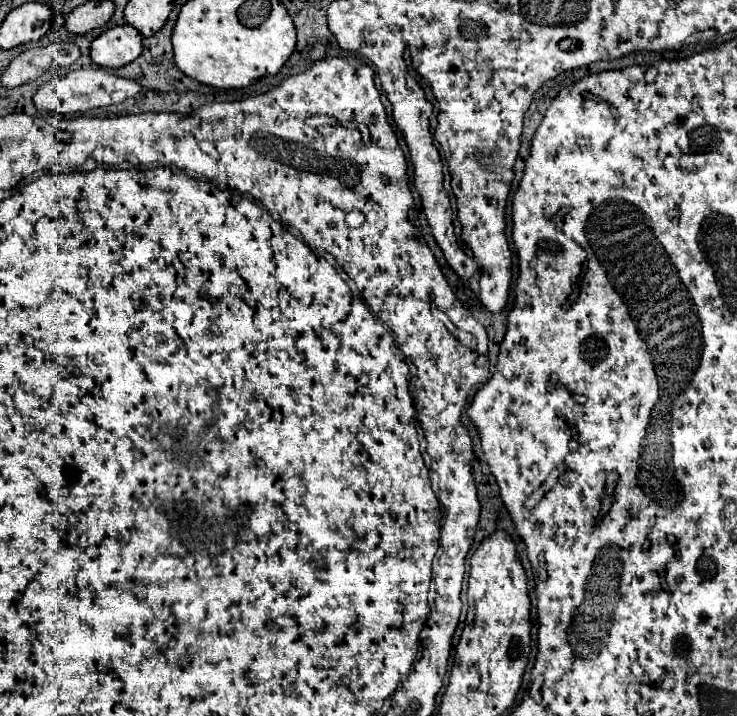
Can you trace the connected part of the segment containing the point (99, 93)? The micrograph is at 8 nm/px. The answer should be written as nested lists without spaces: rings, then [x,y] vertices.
[[[98,68],[98,70],[74,70],[68,76],[52,78],[44,86],[40,86],[38,92],[34,94],[34,100],[36,100],[34,106],[38,110],[48,110],[48,112],[58,112],[58,114],[76,114],[76,112],[84,112],[88,108],[102,108],[102,106],[118,104],[126,98],[136,96],[140,90],[142,88],[134,80],[118,78],[114,74],[108,74],[102,68]]]

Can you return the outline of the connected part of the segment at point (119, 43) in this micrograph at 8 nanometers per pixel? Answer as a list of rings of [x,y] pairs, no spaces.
[[[116,26],[102,32],[90,46],[90,58],[104,68],[120,68],[136,60],[142,52],[142,36],[132,26]]]

